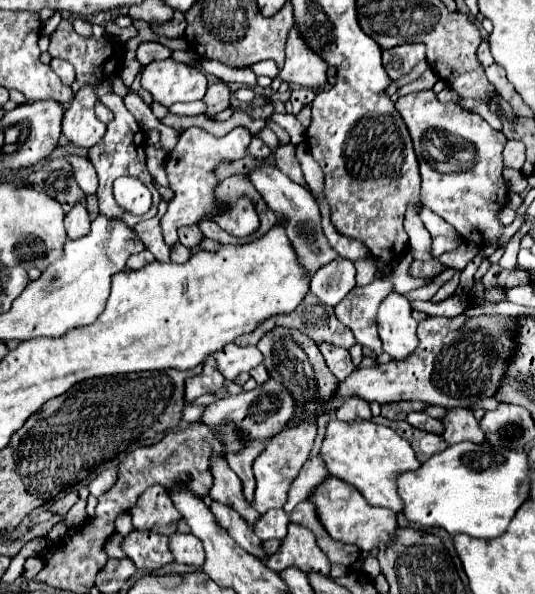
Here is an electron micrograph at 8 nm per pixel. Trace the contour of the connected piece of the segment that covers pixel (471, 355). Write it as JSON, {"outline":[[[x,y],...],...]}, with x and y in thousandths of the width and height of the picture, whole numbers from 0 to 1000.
{"outline":[[[860,527],[852,534],[796,534],[781,544],[785,581],[763,604],[665,621],[636,645],[613,692],[624,695],[650,665],[669,665],[688,678],[707,675],[710,682],[733,675],[789,675],[830,689],[882,685],[931,662],[950,611],[957,608],[957,588],[964,588],[964,574],[957,571],[964,554],[968,540],[942,530],[879,534]]]}

